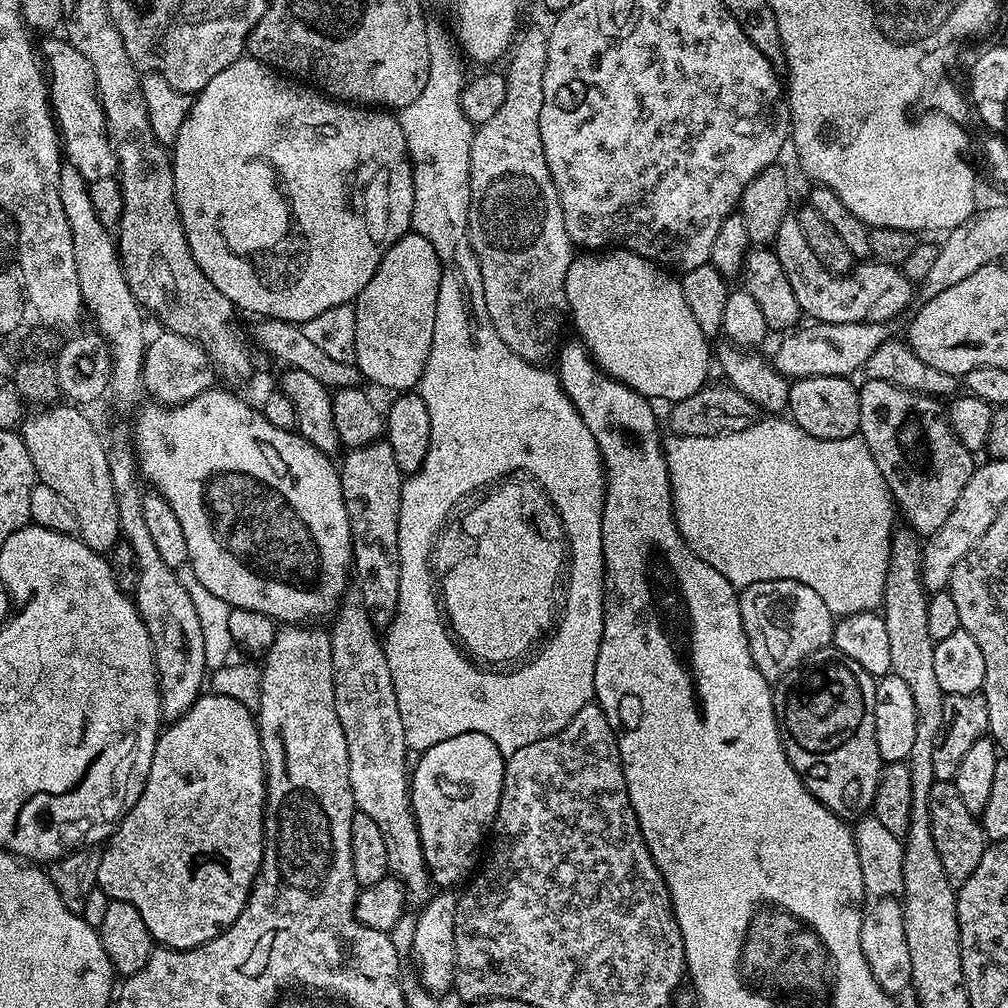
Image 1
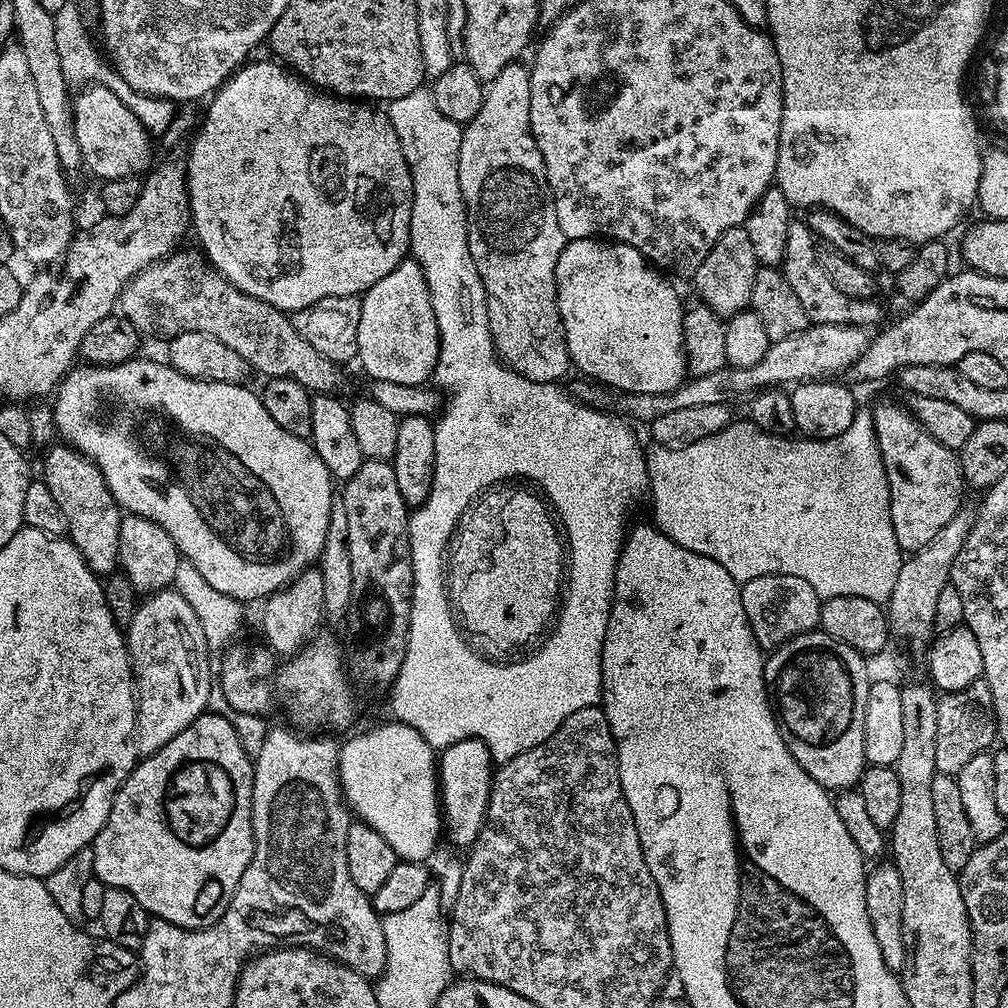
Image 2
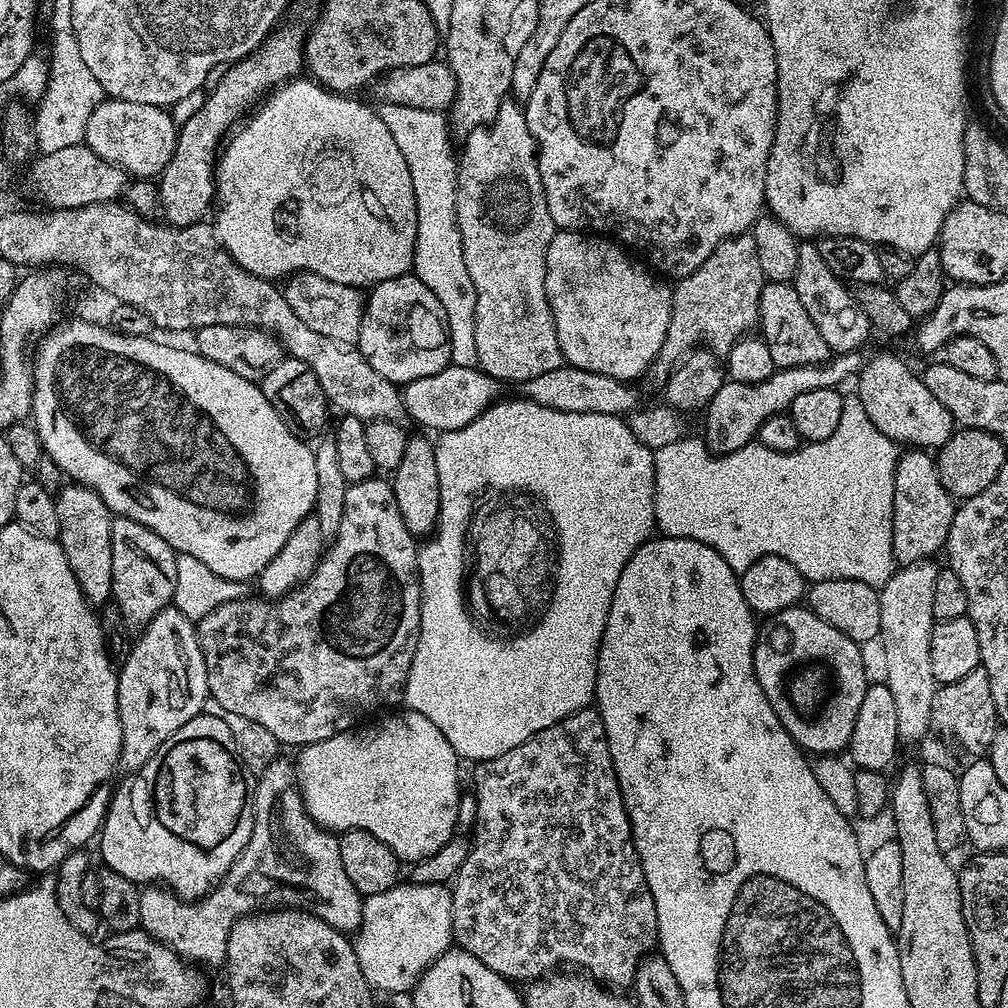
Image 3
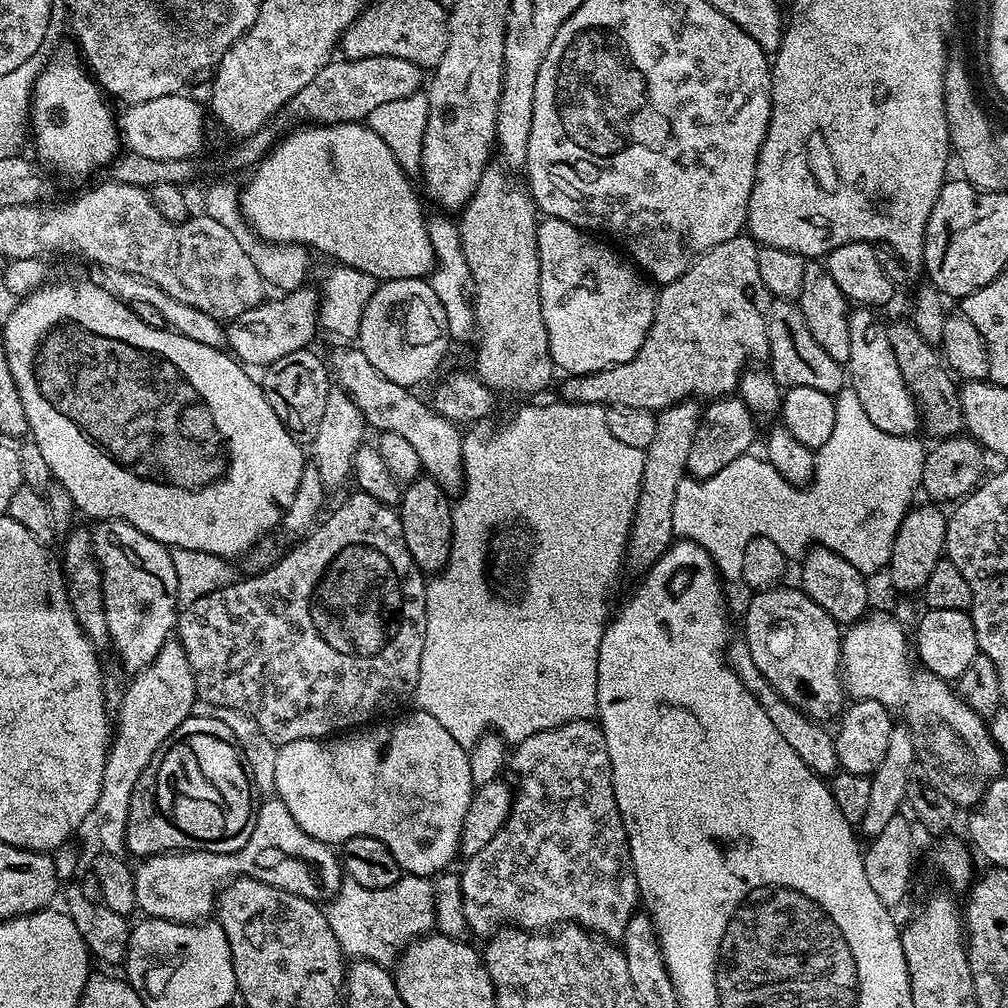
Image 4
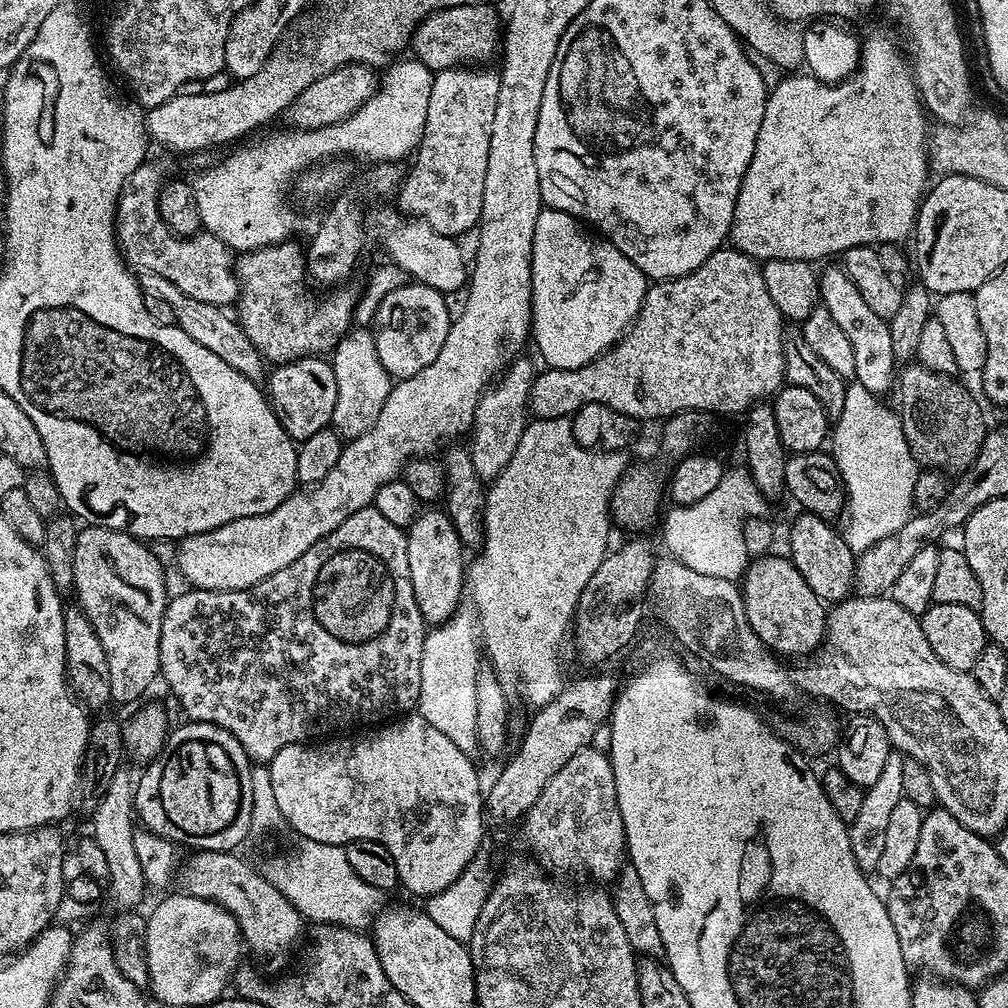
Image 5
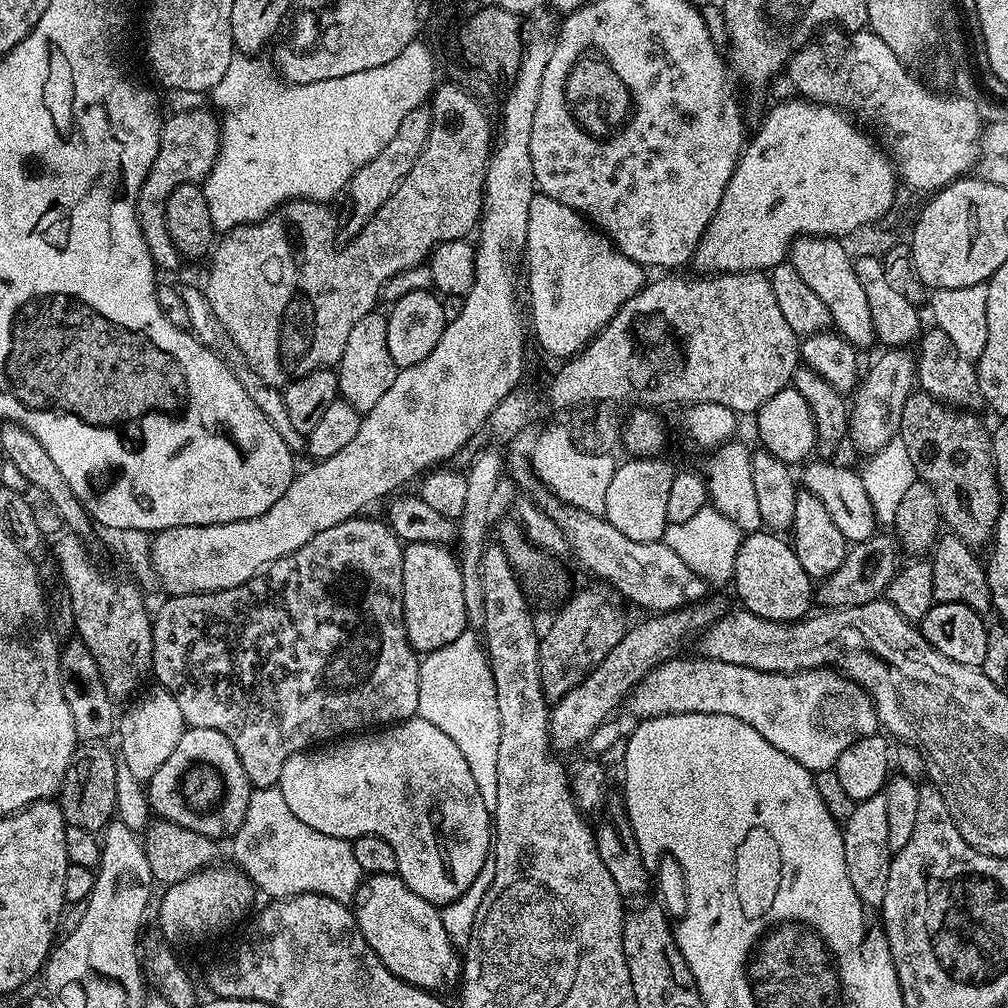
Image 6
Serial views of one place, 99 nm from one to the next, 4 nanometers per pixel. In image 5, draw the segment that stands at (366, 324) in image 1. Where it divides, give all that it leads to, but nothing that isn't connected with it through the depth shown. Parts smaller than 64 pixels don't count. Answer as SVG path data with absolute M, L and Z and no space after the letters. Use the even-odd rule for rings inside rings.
M410 282L382 298L376 311L374 331L378 358L382 358L382 366L386 366L389 376L405 380L418 374L418 370L426 370L426 366L438 358L438 350L442 350L442 342L446 342L446 334L453 322L444 297L445 293L430 286Z

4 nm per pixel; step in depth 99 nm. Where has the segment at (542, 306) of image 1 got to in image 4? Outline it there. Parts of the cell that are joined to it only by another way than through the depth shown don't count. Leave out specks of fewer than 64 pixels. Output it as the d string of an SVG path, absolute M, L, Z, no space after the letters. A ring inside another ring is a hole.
M489 166L485 168L482 178L478 182L478 186L474 190L474 194L470 198L470 202L462 209L458 216L458 227L460 229L460 237L462 238L462 250L466 254L466 266L470 266L470 274L476 283L476 298L474 307L476 310L475 327L480 330L480 341L476 344L476 368L475 375L487 388L492 389L497 394L503 392L540 392L552 380L552 372L554 373L554 365L552 363L552 355L550 354L550 342L546 334L546 322L542 322L542 298L540 297L540 259L538 258L538 242L536 241L536 225L538 223L538 209L536 203L532 200L532 193L528 191L523 183L512 181L508 176L509 173L503 167Z

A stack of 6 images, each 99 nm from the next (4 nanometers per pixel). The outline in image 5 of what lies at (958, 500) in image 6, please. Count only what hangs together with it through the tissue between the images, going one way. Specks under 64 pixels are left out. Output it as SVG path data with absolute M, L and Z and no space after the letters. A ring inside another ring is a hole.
M915 362L905 363L901 368L894 392L900 395L898 415L902 434L906 434L906 442L917 465L945 474L963 472L972 465L974 458L978 458L978 450L982 450L982 442L990 431L980 409L981 401L978 396L976 401L973 389L956 376L946 376Z

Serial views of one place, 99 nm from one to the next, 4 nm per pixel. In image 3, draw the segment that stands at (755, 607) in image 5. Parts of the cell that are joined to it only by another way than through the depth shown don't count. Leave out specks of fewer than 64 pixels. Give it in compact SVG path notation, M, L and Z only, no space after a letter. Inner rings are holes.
M797 606L775 612L773 616L767 617L763 621L752 655L756 677L774 714L780 719L792 741L805 753L831 756L843 753L847 749L850 738L854 734L854 721L858 718L862 698L870 683L870 677L864 673L864 656L860 652L863 652L861 645L846 638L846 634L842 634L842 630L834 630L834 626L830 626L830 622L818 618L818 614L807 606ZM803 664L824 664L825 670L828 671L828 680L832 683L832 689L820 688L824 684L824 676L820 672L810 673L805 678L804 684L800 684L799 674L792 671L802 667Z

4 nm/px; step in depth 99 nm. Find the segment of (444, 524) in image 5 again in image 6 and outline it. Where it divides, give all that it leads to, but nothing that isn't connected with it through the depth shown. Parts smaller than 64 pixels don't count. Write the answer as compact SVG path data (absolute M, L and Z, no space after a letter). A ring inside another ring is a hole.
M417 540L403 545L402 558L402 606L404 607L404 625L408 641L418 654L427 654L446 646L465 635L468 628L468 600L464 597L464 572L456 561L451 547L443 544L431 544L429 540Z

